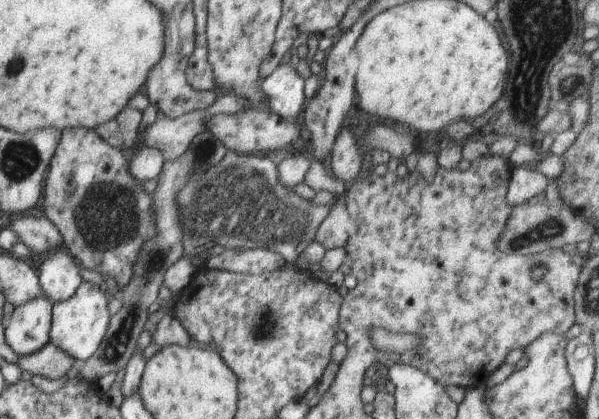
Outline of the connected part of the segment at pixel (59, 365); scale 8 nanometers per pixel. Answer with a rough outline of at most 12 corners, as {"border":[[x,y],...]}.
{"border":[[49,341],[40,351],[19,356],[17,365],[32,376],[67,375],[77,362]]}

